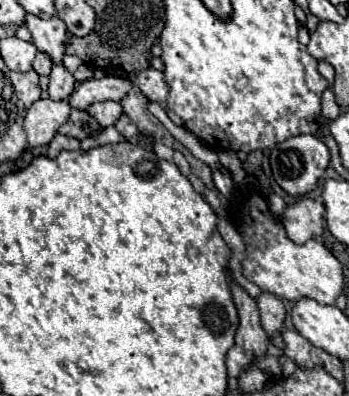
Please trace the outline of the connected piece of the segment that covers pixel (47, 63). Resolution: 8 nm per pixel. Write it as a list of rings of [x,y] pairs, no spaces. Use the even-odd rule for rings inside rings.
[[[39,52],[37,56],[35,56],[35,62],[33,62],[33,70],[37,72],[37,74],[49,74],[51,72],[51,66],[53,66],[53,62],[51,62],[51,56],[49,54],[45,54],[45,52]]]

